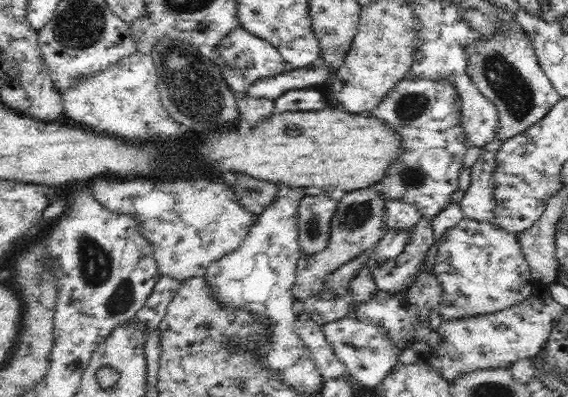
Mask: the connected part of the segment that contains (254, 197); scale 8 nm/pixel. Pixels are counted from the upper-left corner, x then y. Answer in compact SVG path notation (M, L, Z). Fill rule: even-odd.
M237 175L237 183L233 185L237 201L241 207L259 215L277 197L277 185L259 181L249 175Z

